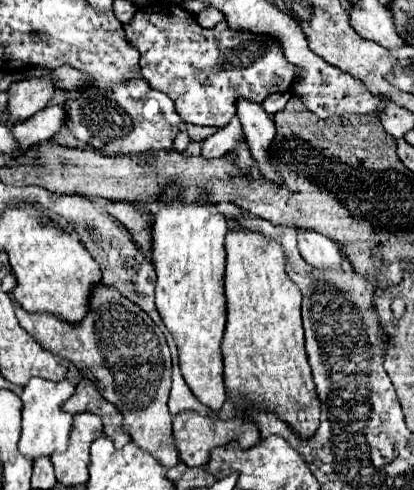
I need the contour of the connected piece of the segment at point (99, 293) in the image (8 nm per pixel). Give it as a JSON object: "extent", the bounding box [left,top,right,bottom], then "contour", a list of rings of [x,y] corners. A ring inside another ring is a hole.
{"extent":[16,285,180,469],"contour":[[[96,285],[90,299],[90,311],[78,325],[68,325],[44,313],[26,313],[20,305],[16,305],[16,315],[22,329],[30,333],[42,349],[68,359],[84,377],[96,383],[100,395],[114,403],[124,415],[122,427],[140,449],[152,453],[166,469],[180,463],[172,437],[172,415],[168,411],[172,385],[170,349],[164,333],[140,307],[116,289]]]}

